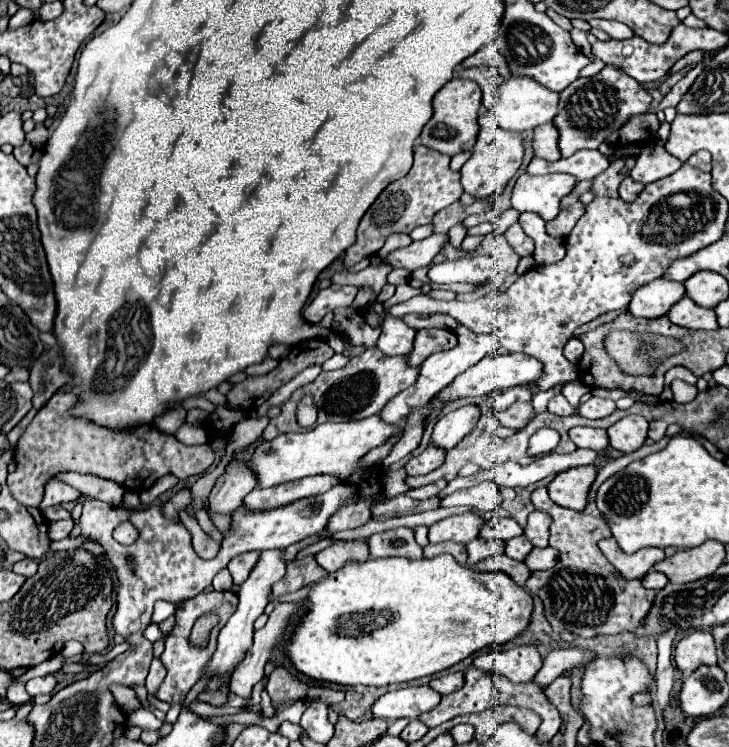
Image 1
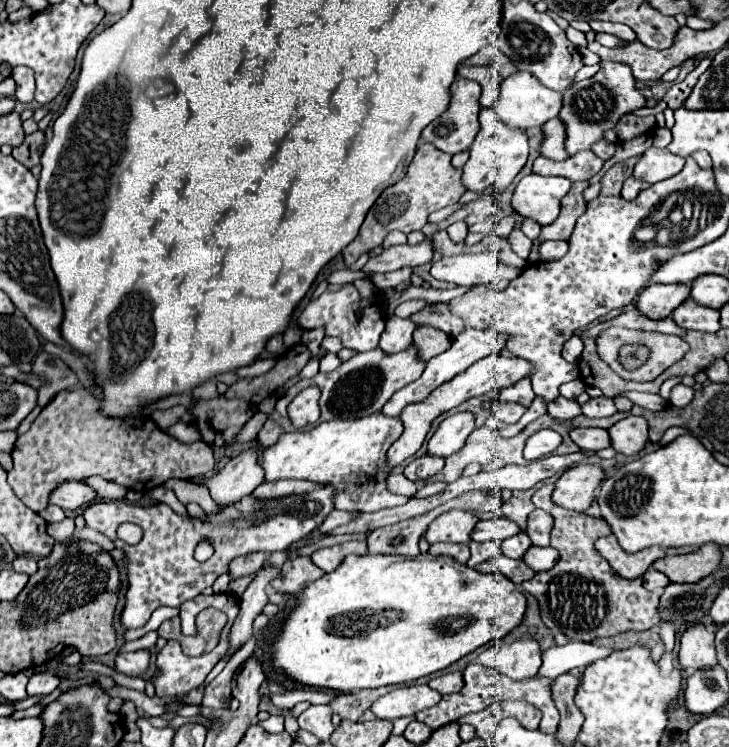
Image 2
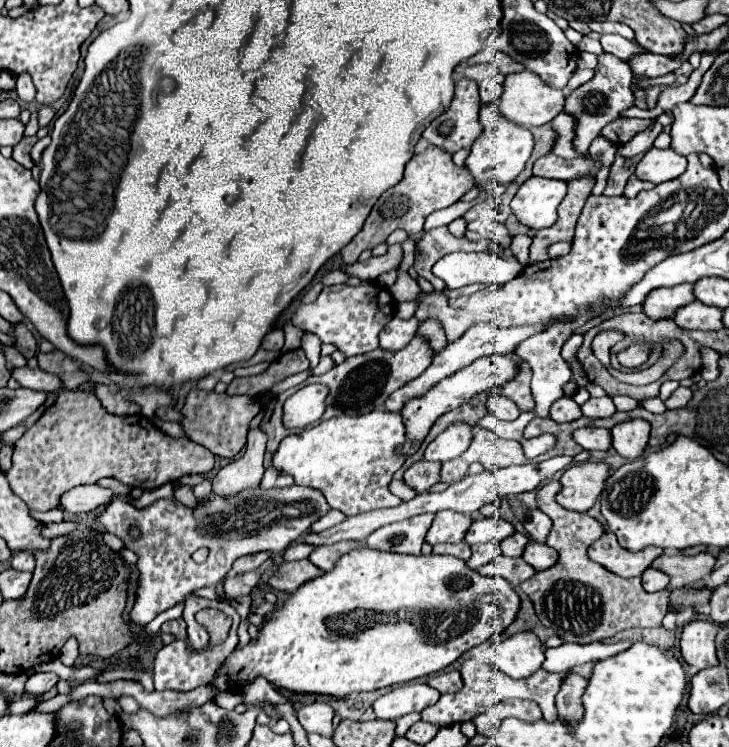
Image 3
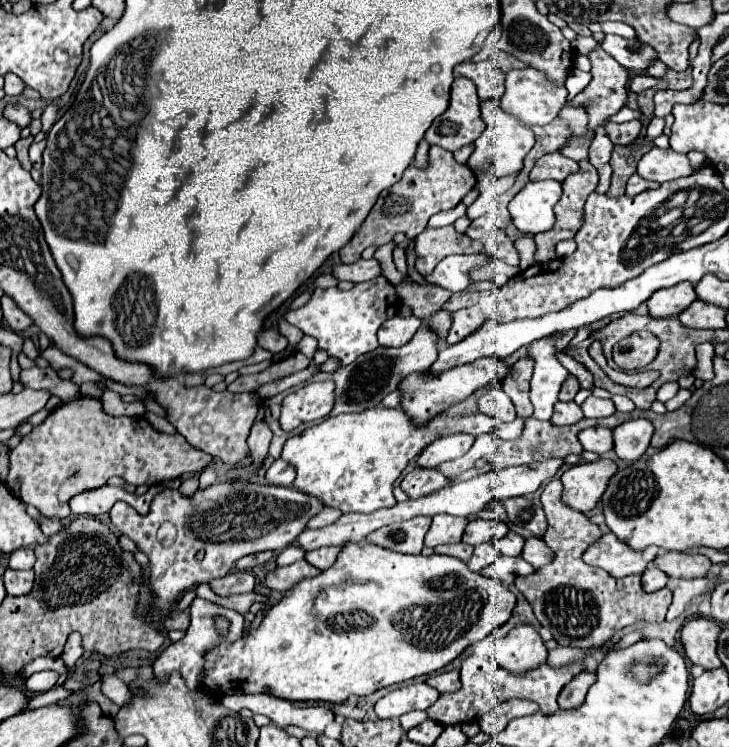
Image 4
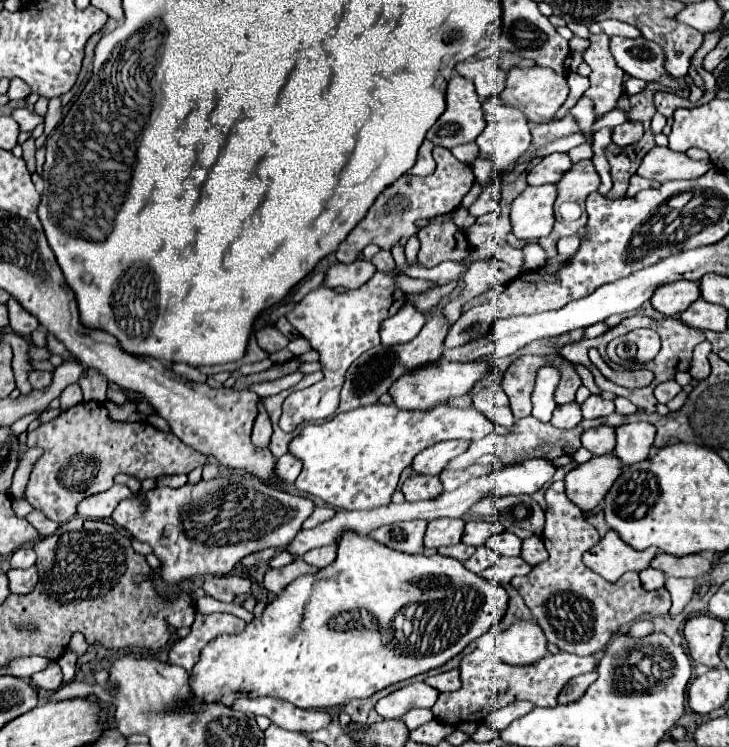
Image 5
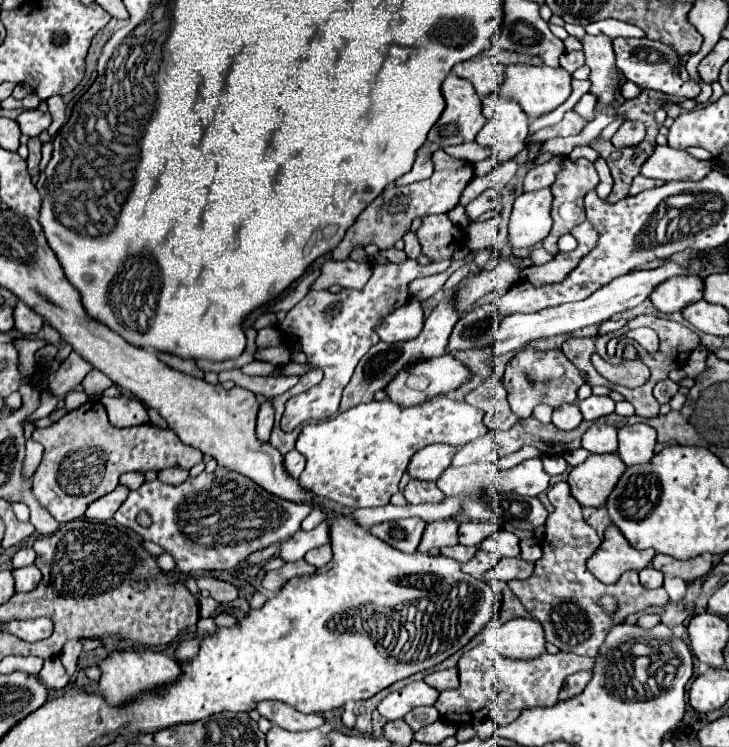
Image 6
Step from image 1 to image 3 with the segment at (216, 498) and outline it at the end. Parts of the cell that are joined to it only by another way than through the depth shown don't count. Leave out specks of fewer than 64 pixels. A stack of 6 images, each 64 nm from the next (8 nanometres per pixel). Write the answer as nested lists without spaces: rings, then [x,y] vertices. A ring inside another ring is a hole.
[[[260,428],[250,430],[246,452],[212,478],[212,492],[216,496],[236,496],[236,492],[242,492],[244,488],[258,488],[264,476],[264,452],[266,434]]]

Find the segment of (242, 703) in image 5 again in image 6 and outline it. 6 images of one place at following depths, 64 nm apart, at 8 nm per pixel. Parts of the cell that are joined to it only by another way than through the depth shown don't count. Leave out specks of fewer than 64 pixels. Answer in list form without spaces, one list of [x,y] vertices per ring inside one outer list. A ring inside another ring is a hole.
[[[262,700],[256,704],[256,712],[264,718],[268,718],[272,724],[284,728],[284,730],[312,730],[312,728],[322,728],[324,718],[320,714],[302,714],[296,708],[276,702],[276,700]]]

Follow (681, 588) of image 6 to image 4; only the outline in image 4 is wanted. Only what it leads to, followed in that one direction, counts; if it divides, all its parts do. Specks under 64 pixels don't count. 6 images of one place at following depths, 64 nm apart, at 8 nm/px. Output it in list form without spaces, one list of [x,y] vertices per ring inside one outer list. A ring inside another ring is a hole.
[[[698,578],[693,580],[682,580],[678,584],[678,588],[674,588],[674,600],[668,608],[666,620],[672,622],[676,616],[680,616],[688,604],[688,600],[692,600],[695,596],[704,593],[710,589],[712,582],[707,578]]]

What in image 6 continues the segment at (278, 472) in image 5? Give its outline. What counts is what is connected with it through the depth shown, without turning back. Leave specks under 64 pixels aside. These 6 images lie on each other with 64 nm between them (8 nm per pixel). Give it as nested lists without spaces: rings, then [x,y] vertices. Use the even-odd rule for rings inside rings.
[[[292,450],[292,452],[288,452],[288,454],[284,456],[284,468],[286,468],[288,476],[298,478],[300,472],[304,470],[304,466],[306,466],[306,460],[304,460],[304,456],[302,456],[300,452]]]

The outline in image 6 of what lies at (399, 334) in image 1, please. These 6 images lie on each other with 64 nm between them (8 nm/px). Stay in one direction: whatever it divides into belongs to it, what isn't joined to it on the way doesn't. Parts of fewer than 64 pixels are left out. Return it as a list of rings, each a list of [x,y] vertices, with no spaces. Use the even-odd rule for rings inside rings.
[[[408,300],[404,306],[388,314],[376,328],[382,342],[404,342],[420,334],[424,312],[418,300]]]

